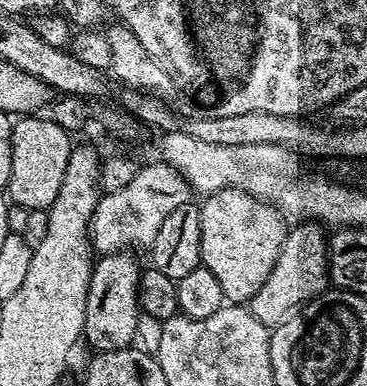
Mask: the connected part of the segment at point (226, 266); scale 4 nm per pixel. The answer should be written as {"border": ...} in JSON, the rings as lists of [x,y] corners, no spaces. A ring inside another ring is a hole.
{"border":[[[233,187],[215,191],[203,202],[199,204],[202,221],[200,262],[214,273],[229,304],[247,304],[254,293],[262,289],[266,277],[270,277],[270,269],[274,269],[274,261],[278,261],[282,241],[288,235],[286,216],[265,199]]]}

